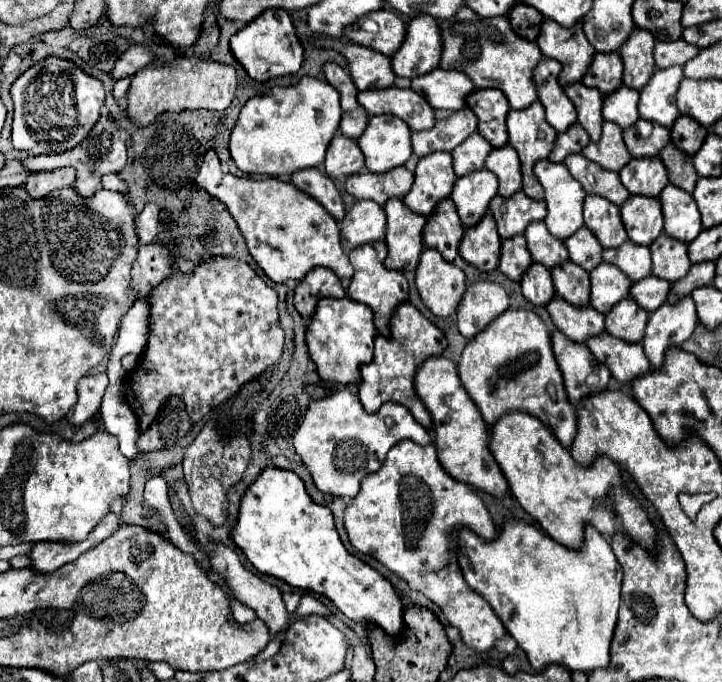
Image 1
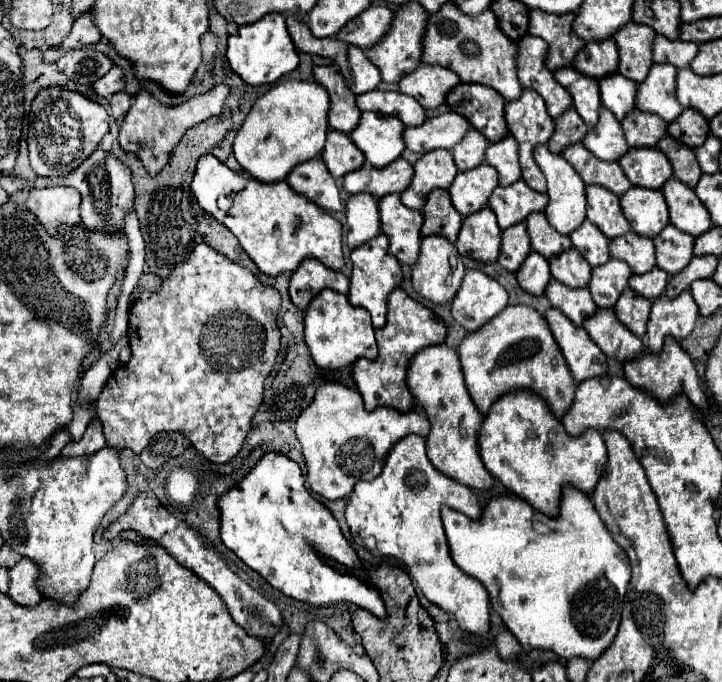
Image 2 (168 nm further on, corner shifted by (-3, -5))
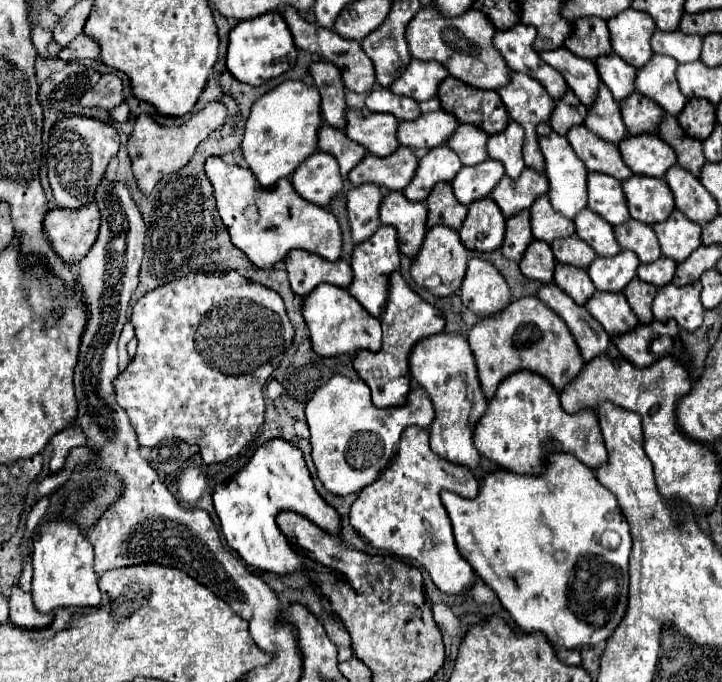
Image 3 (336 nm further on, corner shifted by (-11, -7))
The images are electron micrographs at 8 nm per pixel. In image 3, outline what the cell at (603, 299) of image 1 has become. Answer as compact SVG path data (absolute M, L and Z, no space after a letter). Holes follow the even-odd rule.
M622 250L610 258L598 256L592 262L592 268L588 268L588 274L598 290L620 292L636 276L638 266L640 260L636 260L636 254Z

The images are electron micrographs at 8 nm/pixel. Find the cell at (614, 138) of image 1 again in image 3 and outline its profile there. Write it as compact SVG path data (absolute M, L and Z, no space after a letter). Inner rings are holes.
M600 84L600 94L596 96L596 104L588 108L588 120L584 120L584 126L612 144L624 140L626 126L622 122L620 108L616 100L612 100L612 94L608 92L606 84Z

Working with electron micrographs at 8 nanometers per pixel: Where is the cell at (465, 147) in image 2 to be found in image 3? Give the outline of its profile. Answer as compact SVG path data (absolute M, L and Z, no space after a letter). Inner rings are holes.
M460 124L446 144L458 154L464 166L472 166L488 158L486 142L488 142L488 134L484 130L472 124Z

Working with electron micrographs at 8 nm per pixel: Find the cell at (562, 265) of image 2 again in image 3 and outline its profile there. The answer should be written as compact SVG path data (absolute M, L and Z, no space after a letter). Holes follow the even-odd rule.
M576 234L570 236L570 240L556 240L556 244L550 244L556 256L556 262L560 264L572 264L578 268L588 268L590 262L596 258L596 252L580 240Z

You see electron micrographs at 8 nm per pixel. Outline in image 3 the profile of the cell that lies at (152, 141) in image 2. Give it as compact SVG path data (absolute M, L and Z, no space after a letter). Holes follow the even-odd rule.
M222 102L208 104L206 108L196 112L188 122L184 122L182 126L172 126L172 128L156 124L148 114L140 114L136 118L132 136L128 138L128 156L132 160L132 172L134 172L134 178L138 182L140 192L150 194L154 190L154 186L166 174L174 174L182 166L186 166L188 160L192 158L196 146L202 140L206 140L206 136L210 136L214 130L222 128L224 118L226 118L226 106Z

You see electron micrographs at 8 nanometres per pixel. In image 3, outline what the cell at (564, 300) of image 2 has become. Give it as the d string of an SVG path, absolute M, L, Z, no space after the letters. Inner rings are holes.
M570 264L556 266L554 282L558 288L564 288L564 292L576 300L576 304L584 304L596 290L588 272L584 272L584 268L572 268Z

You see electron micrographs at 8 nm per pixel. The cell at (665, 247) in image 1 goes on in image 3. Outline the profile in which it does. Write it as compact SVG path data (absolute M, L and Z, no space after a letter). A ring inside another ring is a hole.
M672 210L668 220L654 224L652 228L660 240L662 254L676 262L686 260L702 244L700 224L688 220L680 210Z

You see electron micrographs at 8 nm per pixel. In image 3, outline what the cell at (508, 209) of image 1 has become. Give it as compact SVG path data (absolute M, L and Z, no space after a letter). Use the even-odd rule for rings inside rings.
M526 168L518 180L504 176L490 196L496 200L502 214L508 218L522 210L528 210L532 202L546 192L548 180L544 172L532 172L532 168Z

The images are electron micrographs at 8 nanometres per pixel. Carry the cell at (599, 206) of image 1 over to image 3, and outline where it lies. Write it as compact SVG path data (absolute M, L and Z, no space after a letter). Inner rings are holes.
M588 174L588 208L598 212L612 226L630 220L622 184L608 174Z

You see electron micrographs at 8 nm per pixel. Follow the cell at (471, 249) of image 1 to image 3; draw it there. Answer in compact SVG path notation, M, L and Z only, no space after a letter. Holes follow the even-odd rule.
M486 196L484 200L474 200L468 206L468 216L460 228L460 238L462 244L468 250L480 250L480 252L492 252L496 248L500 248L502 240L504 240L504 216L498 208L498 204ZM478 232L486 232L484 240L478 240Z

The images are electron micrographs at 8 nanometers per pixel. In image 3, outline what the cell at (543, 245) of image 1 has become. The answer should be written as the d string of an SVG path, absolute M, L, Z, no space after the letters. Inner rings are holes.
M538 196L534 200L532 208L530 208L530 214L532 214L532 234L534 234L534 238L544 240L548 244L556 238L568 238L576 232L574 220L560 216L552 208L548 196Z

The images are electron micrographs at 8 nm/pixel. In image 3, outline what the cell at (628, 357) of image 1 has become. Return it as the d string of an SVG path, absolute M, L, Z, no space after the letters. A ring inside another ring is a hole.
M596 290L592 294L592 300L588 300L588 304L584 304L584 306L604 326L604 330L610 336L628 332L638 324L636 314L628 306L624 292L610 294L610 292Z

